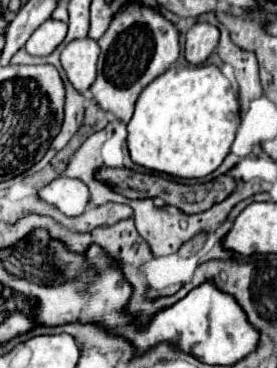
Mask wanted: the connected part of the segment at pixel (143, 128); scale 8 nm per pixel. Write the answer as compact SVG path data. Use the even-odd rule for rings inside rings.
M180 65L167 69L151 81L137 99L135 113L127 123L127 143L131 159L151 171L167 173L183 179L199 179L213 173L229 153L239 127L239 101L237 93L215 65Z

